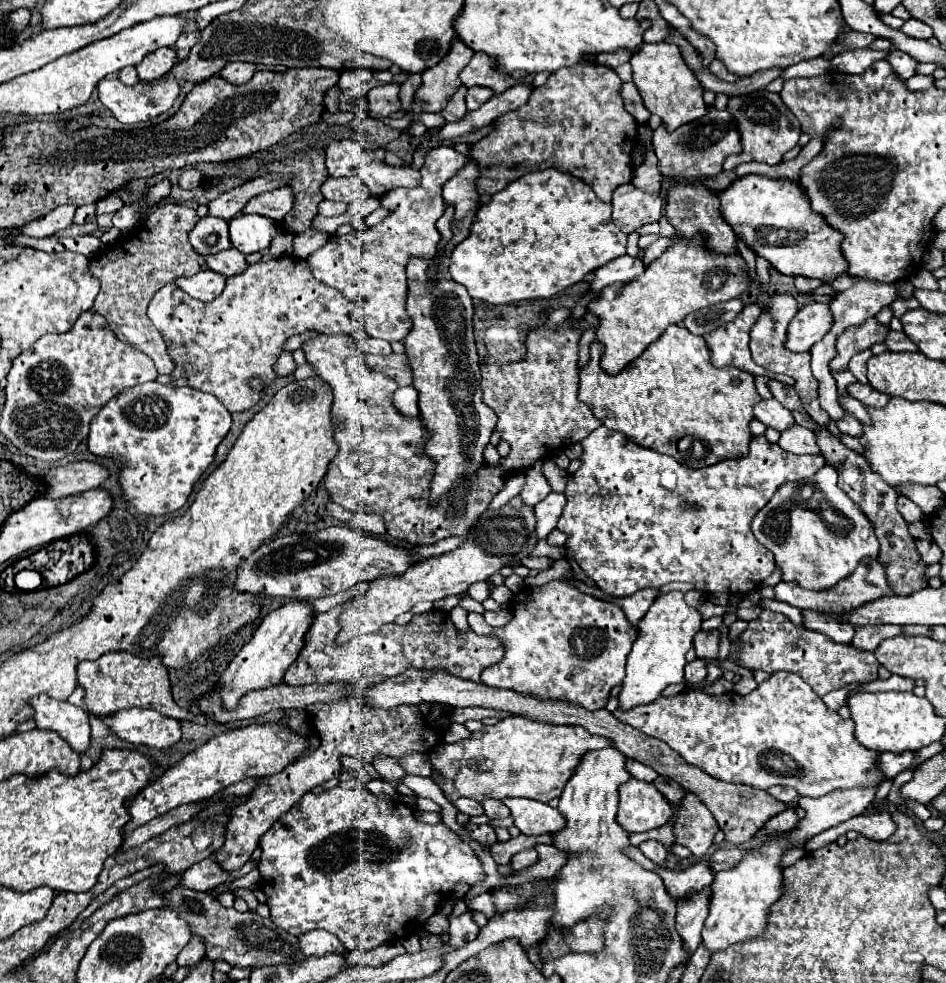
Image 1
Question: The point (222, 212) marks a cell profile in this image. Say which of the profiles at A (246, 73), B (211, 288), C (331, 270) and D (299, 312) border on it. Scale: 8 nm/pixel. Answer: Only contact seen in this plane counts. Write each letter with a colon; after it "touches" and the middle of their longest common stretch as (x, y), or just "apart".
A: apart
B: apart
C: apart
D: apart

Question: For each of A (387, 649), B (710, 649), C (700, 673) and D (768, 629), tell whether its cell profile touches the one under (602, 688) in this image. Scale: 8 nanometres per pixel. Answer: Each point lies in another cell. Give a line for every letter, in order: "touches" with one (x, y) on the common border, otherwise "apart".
A: touches (496, 640)
B: apart
C: apart
D: apart

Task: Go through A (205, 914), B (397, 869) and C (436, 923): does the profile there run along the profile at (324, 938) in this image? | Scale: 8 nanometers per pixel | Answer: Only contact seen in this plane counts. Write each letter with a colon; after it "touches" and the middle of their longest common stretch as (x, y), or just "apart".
A: touches (299, 947)
B: touches (327, 931)
C: apart

